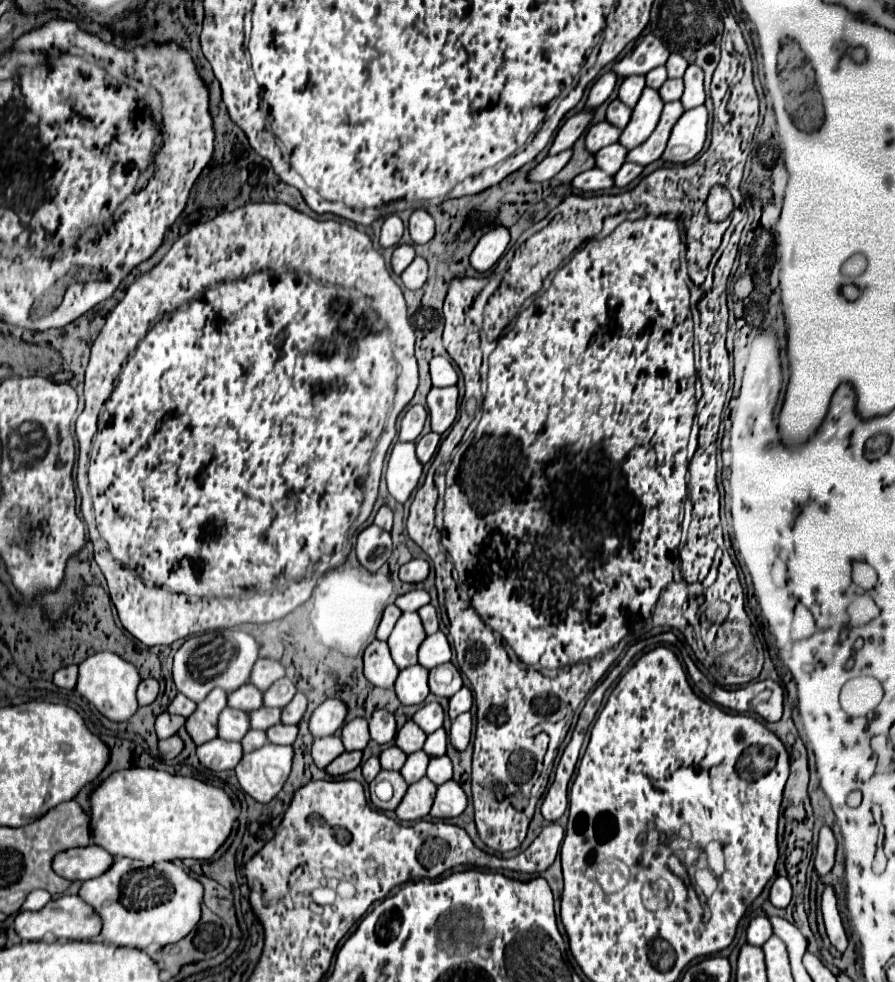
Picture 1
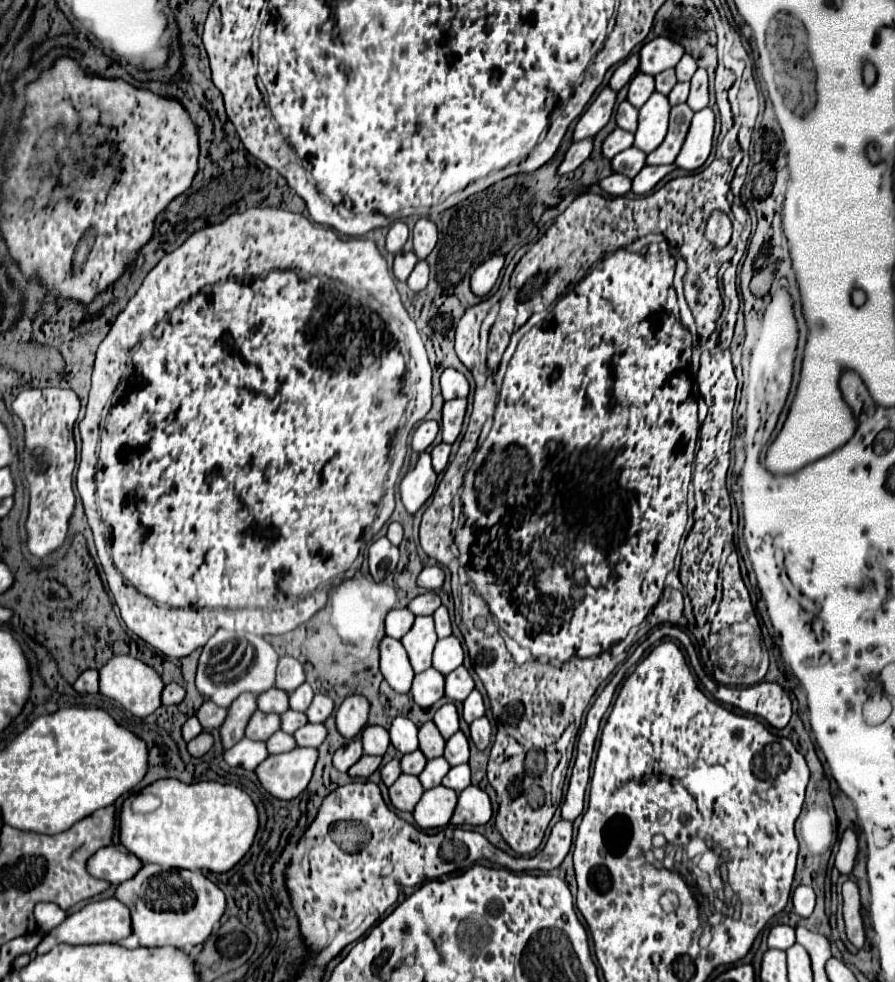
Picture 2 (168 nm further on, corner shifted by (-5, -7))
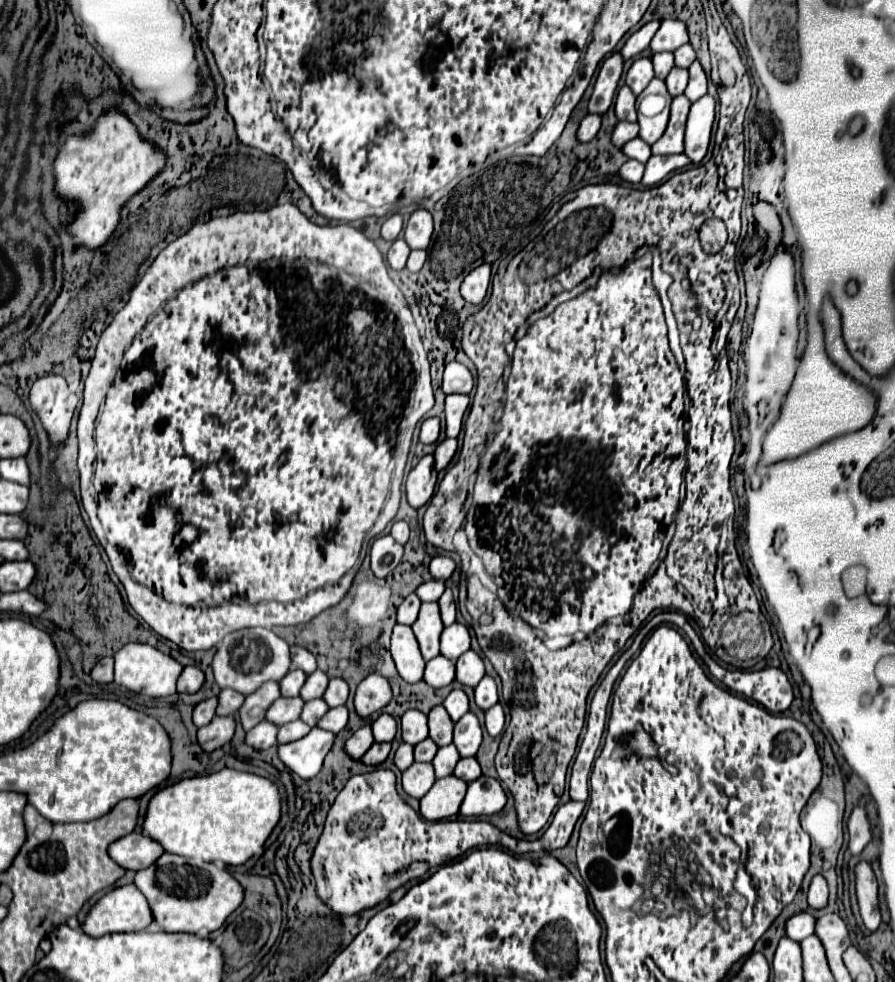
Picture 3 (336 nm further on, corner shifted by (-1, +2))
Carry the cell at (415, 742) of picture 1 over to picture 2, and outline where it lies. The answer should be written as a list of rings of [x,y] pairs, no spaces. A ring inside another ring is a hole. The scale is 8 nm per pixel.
[[[427,721],[425,725],[419,727],[419,751],[427,759],[441,757],[443,747],[445,747],[445,739],[441,739],[441,735],[439,735],[437,727],[433,725],[433,721]]]

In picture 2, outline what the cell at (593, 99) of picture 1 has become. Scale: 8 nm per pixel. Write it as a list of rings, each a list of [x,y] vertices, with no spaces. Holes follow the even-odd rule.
[[[631,55],[625,63],[621,63],[621,65],[615,69],[615,73],[613,73],[611,81],[609,81],[609,87],[611,87],[613,91],[621,91],[623,85],[627,85],[627,83],[631,81],[631,77],[635,75],[637,65],[639,65],[639,57],[637,57],[637,55]]]

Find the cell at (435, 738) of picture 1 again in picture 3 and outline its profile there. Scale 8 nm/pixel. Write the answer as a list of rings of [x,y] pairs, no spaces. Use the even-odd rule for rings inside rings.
[[[467,712],[457,724],[455,724],[455,738],[453,744],[457,746],[461,756],[475,756],[479,746],[483,742],[483,728],[479,718],[473,712]]]

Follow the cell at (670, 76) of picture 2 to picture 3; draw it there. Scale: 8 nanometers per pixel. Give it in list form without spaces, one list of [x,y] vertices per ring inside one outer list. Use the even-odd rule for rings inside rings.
[[[659,52],[659,54],[653,54],[653,66],[655,66],[655,76],[665,80],[667,74],[671,72],[671,68],[675,66],[673,64],[673,52]]]

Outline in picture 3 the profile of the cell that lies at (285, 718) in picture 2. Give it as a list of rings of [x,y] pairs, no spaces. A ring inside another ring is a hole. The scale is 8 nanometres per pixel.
[[[323,698],[311,700],[311,702],[305,704],[305,710],[303,710],[303,714],[301,714],[301,720],[307,722],[309,726],[315,726],[315,724],[319,722],[319,718],[321,718],[327,710],[329,710],[329,704],[327,704]]]

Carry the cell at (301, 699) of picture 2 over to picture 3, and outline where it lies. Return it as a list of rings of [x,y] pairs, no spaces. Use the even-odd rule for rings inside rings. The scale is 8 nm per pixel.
[[[315,670],[313,674],[309,674],[305,686],[301,688],[301,696],[303,696],[305,700],[321,698],[321,696],[325,694],[327,686],[329,686],[329,676],[327,676],[325,672],[321,672],[321,670]]]

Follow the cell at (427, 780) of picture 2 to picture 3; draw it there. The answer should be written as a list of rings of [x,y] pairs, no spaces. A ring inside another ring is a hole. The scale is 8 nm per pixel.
[[[453,744],[439,748],[437,758],[433,760],[433,766],[435,766],[435,774],[437,774],[437,778],[451,776],[453,770],[455,770],[455,766],[457,766],[457,762],[459,762],[459,758],[461,758],[461,756],[459,756],[459,752],[457,752],[457,748],[455,748]]]

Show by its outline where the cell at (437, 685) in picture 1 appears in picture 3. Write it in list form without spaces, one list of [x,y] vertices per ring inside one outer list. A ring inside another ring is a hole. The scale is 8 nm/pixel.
[[[469,650],[461,658],[457,658],[457,682],[475,688],[483,676],[485,676],[485,662],[477,652]]]

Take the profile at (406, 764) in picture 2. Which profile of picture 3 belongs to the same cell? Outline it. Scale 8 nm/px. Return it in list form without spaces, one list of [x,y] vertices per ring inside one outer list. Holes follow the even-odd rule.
[[[431,738],[423,740],[421,744],[415,746],[415,762],[431,762],[435,758],[437,750],[439,750],[439,746]]]

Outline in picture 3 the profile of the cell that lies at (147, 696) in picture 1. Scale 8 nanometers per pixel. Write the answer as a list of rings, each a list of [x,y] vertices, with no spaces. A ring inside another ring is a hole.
[[[187,666],[177,680],[177,692],[197,692],[205,682],[205,674],[197,666]]]

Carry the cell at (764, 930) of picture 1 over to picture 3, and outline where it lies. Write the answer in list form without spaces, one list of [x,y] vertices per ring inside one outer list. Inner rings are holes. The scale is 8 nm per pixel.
[[[799,912],[787,922],[787,936],[801,942],[803,938],[815,934],[815,922],[817,918],[811,916],[809,912]]]

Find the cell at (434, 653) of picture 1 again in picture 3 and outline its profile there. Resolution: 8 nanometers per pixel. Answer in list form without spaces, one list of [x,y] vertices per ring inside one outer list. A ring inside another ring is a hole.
[[[455,622],[453,626],[447,626],[441,634],[441,654],[449,660],[457,660],[461,654],[465,654],[471,648],[471,634],[469,626]]]

